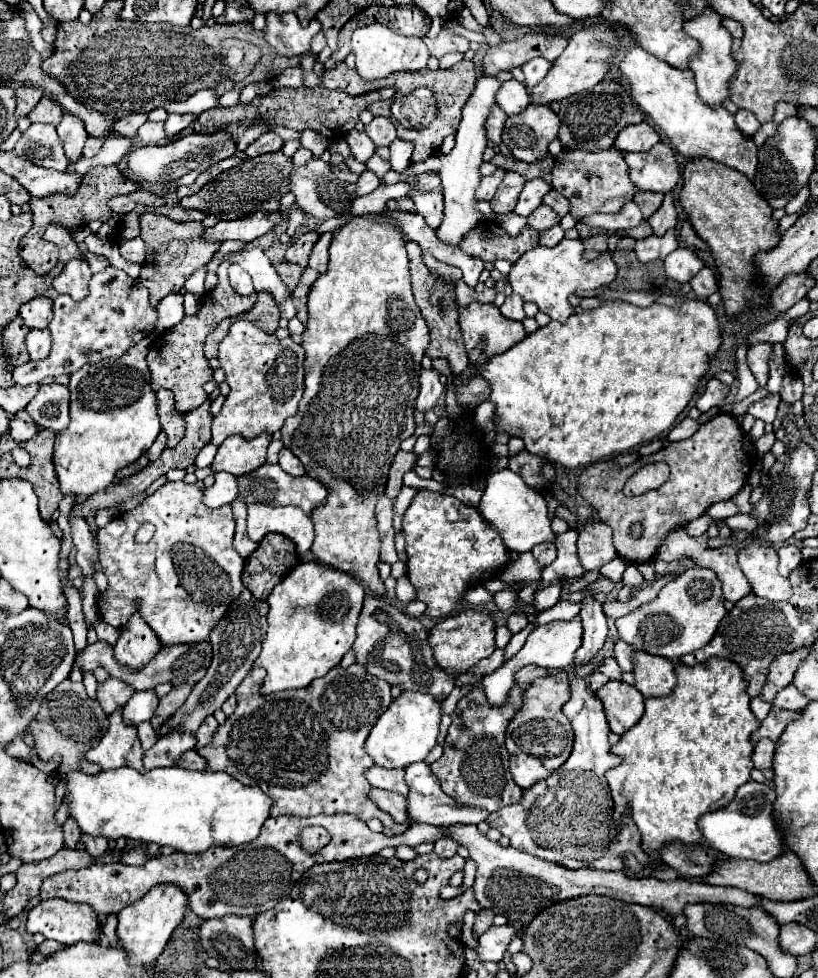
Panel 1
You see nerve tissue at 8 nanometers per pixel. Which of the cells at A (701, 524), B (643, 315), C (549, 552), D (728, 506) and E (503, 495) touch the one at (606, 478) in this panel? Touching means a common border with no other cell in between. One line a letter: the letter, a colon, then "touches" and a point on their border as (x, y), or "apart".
A: touches (693, 519)
B: touches (596, 462)
C: apart
D: touches (717, 502)
E: apart

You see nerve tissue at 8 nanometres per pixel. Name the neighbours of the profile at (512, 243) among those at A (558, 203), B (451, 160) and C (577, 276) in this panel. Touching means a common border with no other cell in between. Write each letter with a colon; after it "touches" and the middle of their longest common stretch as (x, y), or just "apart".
A: apart
B: touches (470, 230)
C: touches (525, 252)

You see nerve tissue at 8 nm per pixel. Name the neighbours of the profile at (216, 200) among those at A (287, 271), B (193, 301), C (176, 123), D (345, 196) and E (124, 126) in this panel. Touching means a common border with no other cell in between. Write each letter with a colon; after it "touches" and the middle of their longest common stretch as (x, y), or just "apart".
A: apart
B: apart
C: apart
D: touches (289, 177)
E: apart

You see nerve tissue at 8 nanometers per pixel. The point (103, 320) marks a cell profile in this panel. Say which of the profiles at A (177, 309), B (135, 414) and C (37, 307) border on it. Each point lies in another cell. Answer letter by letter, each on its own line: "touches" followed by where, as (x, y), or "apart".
A: touches (155, 320)
B: touches (111, 356)
C: touches (52, 313)

